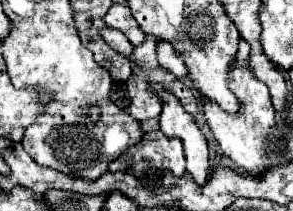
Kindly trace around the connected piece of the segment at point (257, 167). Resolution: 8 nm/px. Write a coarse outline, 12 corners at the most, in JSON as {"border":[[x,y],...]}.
{"border":[[233,62],[241,116],[203,100],[223,154],[259,178],[275,112],[265,84]]}

